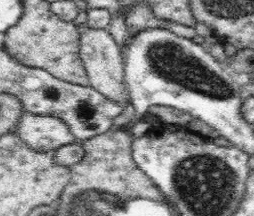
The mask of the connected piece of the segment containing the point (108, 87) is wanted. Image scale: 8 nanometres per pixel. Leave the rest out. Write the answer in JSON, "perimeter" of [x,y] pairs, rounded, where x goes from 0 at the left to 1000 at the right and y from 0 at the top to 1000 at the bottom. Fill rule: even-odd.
{"perimeter":[[[343,120],[315,130],[315,259],[343,324],[354,394],[433,468],[457,468],[488,500],[524,486],[484,380],[484,259],[472,218],[425,139],[350,139]]]}

